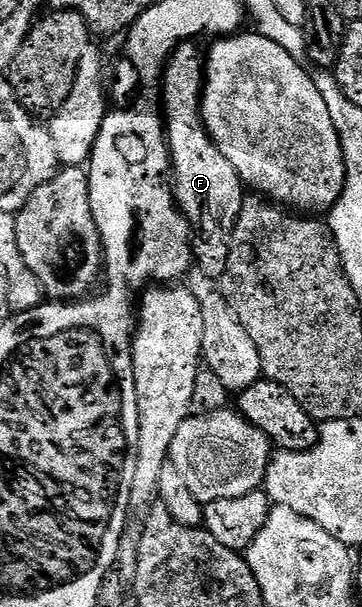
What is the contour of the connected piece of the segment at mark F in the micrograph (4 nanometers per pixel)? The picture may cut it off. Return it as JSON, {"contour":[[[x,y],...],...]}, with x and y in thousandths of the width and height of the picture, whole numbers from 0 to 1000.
{"contour":[[[539,66],[486,74],[456,102],[448,122],[453,180],[448,191],[464,221],[464,250],[472,277],[486,285],[481,323],[500,351],[519,362],[530,422],[569,455],[605,460],[624,446],[635,420],[641,384],[669,348],[680,323],[674,297],[646,282],[635,262],[613,255],[586,236],[564,209],[552,170],[564,157],[564,102],[558,81]]]}

